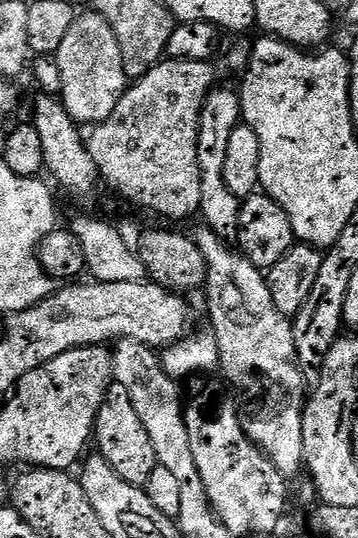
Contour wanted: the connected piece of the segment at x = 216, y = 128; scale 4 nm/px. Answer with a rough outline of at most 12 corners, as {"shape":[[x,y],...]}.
{"shape":[[214,87],[199,118],[199,213],[233,242],[242,197],[227,188],[241,97]]}

